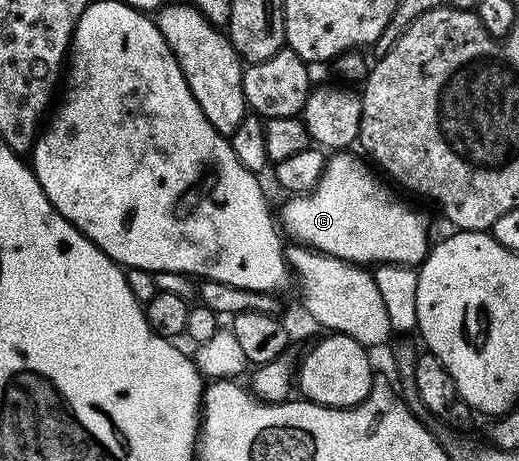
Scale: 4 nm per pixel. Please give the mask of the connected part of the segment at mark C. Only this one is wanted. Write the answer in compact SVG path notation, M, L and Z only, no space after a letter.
M335 151L327 159L326 169L315 188L287 199L290 201L283 206L282 216L280 212L285 235L294 236L290 238L297 243L346 260L349 264L421 265L432 247L425 218L416 209L409 208L389 183L381 184L374 177L375 169L361 155L353 156L352 152Z

